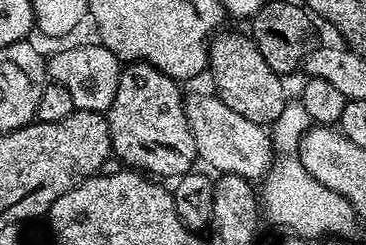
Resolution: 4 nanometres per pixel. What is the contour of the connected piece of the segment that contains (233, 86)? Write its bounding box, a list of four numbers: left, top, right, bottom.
[208,31,288,124]

